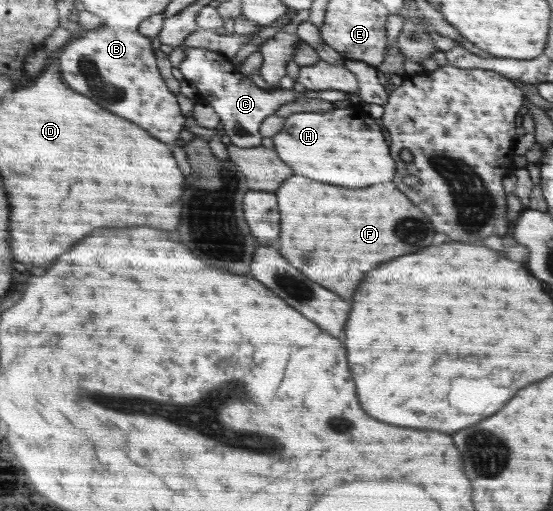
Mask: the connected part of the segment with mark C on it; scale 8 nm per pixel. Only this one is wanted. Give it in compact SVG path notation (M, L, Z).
M187 47L185 59L179 65L179 72L185 80L195 84L197 88L197 101L203 105L211 106L220 118L219 128L225 133L233 145L239 148L261 146L262 136L259 133L261 122L271 116L283 104L289 104L293 100L303 98L320 98L327 102L347 100L351 93L340 90L308 90L303 94L297 93L294 89L259 88L250 77L236 69L236 66L229 62L219 53L205 48Z

